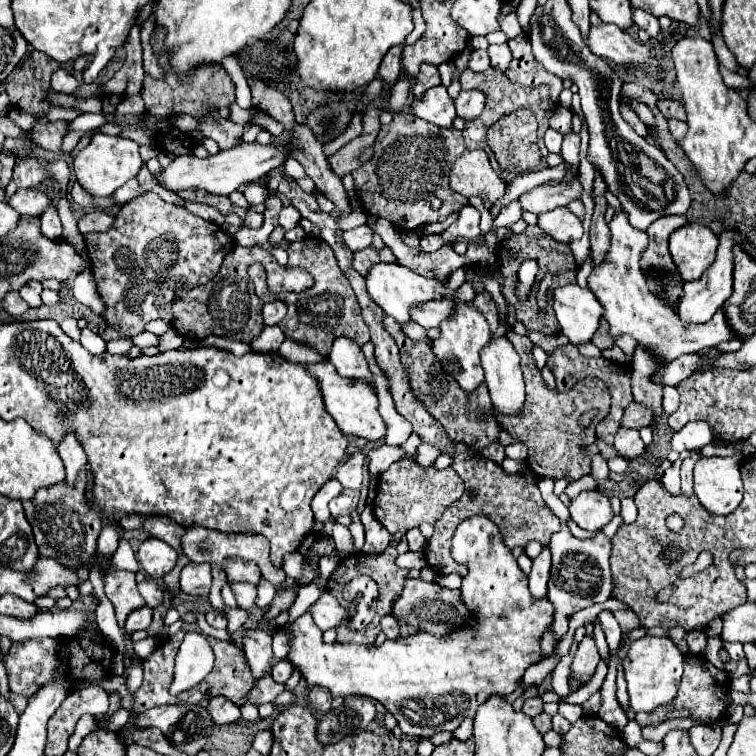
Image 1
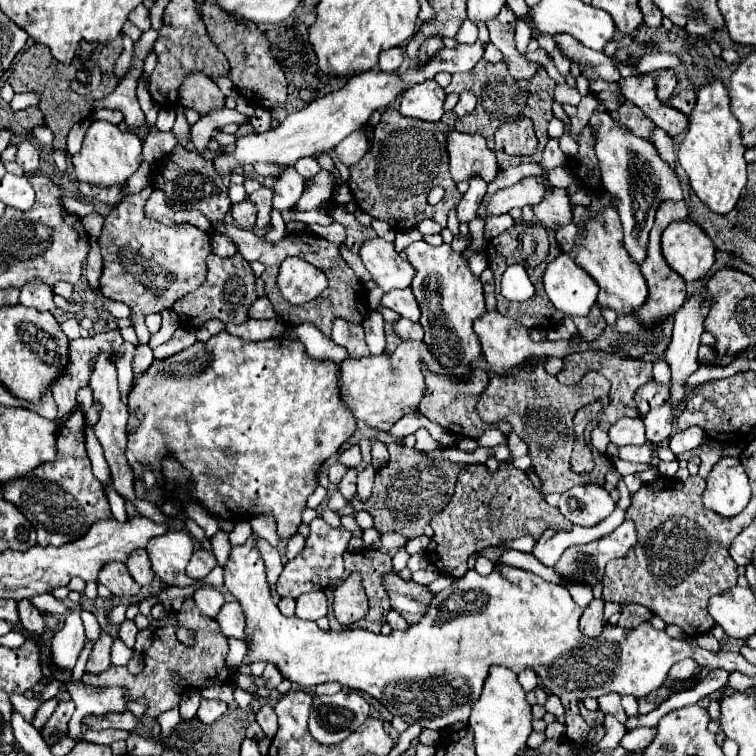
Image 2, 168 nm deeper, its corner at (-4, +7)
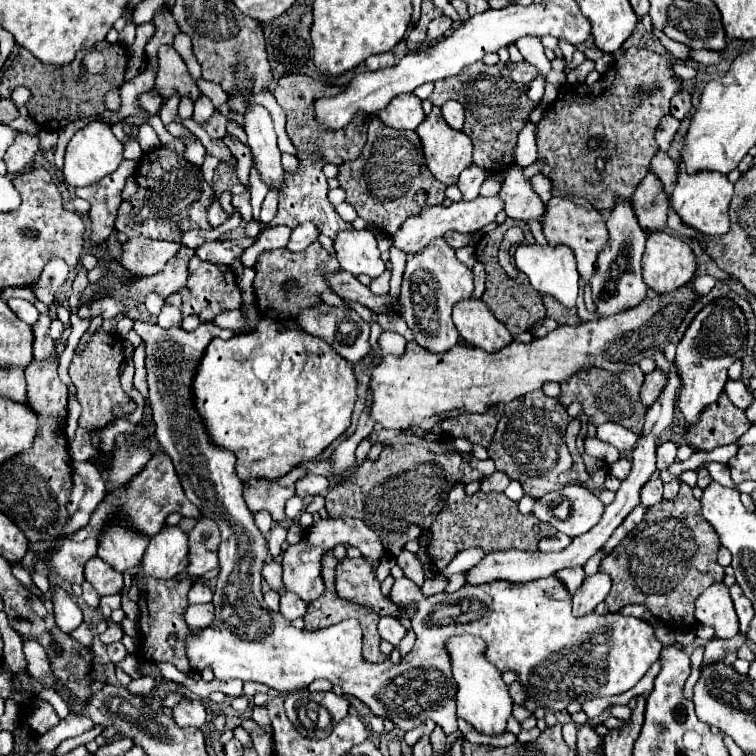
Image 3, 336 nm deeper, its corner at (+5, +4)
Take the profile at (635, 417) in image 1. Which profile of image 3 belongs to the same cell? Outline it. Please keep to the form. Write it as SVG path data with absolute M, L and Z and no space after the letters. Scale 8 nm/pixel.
M654 369L652 373L646 375L644 385L640 389L640 401L644 403L644 407L650 407L650 403L654 403L654 399L660 395L664 385L666 385L666 377L662 375L662 371Z

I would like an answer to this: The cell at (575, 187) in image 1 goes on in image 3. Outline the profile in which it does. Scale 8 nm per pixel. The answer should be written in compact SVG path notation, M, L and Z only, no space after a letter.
M492 195L492 197L476 197L474 201L458 201L452 203L450 207L444 205L436 205L436 207L422 207L422 213L416 217L410 217L404 221L404 225L400 227L398 233L392 235L394 247L400 247L406 253L414 253L424 249L432 239L442 237L446 231L454 229L460 233L472 233L472 231L480 231L482 227L490 225L496 221L496 215L502 211L502 199L500 195Z

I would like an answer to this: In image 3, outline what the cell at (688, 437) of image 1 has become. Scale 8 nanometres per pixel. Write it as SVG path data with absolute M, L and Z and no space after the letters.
M664 441L664 443L660 443L658 449L656 449L656 457L658 457L656 465L658 465L658 469L662 471L662 469L666 469L670 463L674 463L676 453L678 453L678 445L676 445L674 441Z

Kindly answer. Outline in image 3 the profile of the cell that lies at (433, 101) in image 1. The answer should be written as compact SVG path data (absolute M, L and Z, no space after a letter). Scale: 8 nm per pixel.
M414 93L398 95L386 109L378 113L378 119L394 129L416 129L426 119L422 111L422 99L418 99Z

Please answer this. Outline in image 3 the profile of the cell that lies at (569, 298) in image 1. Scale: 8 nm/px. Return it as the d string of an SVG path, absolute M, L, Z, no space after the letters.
M518 245L516 253L514 253L514 261L516 267L526 273L526 277L530 279L530 285L542 295L542 297L552 297L558 303L562 303L564 307L572 309L576 305L578 299L578 291L580 291L580 275L576 269L576 259L574 253L560 245L560 247L542 247L542 245Z

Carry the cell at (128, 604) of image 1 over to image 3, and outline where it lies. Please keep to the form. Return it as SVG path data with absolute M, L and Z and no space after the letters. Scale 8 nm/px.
M100 557L90 559L86 563L84 569L84 577L86 581L96 589L98 595L116 595L122 591L124 581L122 581L122 573L114 571L106 561L102 561Z

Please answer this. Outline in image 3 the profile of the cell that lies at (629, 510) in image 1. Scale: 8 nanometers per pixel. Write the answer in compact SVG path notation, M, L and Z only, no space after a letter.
M622 457L620 461L616 461L612 465L612 475L616 475L622 481L622 479L626 479L626 475L630 475L630 467L632 467L632 463L626 457Z

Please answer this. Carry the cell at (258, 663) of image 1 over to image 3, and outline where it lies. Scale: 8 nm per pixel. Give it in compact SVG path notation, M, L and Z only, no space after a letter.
M204 603L204 605L190 605L186 609L186 623L194 627L196 631L202 631L202 627L210 627L214 621L214 605Z

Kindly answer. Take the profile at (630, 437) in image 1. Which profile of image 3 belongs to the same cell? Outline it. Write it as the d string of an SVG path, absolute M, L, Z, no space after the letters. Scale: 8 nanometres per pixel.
M604 423L604 425L598 425L598 435L596 435L600 441L606 441L610 445L614 445L620 453L628 453L636 447L636 441L638 441L638 435L628 431L626 427L618 425L618 423Z

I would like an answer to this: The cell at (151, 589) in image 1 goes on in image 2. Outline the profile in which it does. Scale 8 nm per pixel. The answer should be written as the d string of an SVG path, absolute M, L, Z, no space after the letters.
M135 550L129 554L129 560L125 562L131 578L135 578L135 582L147 586L153 582L155 574L151 570L151 564L149 564L149 556L145 550Z

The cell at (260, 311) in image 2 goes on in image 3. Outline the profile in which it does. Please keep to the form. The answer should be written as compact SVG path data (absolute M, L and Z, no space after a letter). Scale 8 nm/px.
M242 309L222 311L222 313L214 319L214 323L216 323L216 325L220 325L220 327L228 327L228 329L240 331L240 329L248 323L248 317L246 317L246 311L242 311Z

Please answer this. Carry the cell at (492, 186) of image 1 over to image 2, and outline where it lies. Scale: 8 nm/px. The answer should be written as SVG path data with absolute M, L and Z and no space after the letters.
M453 130L447 134L447 152L449 172L455 182L469 180L471 176L481 176L485 182L495 180L499 170L497 158L495 152L487 148L483 136Z

